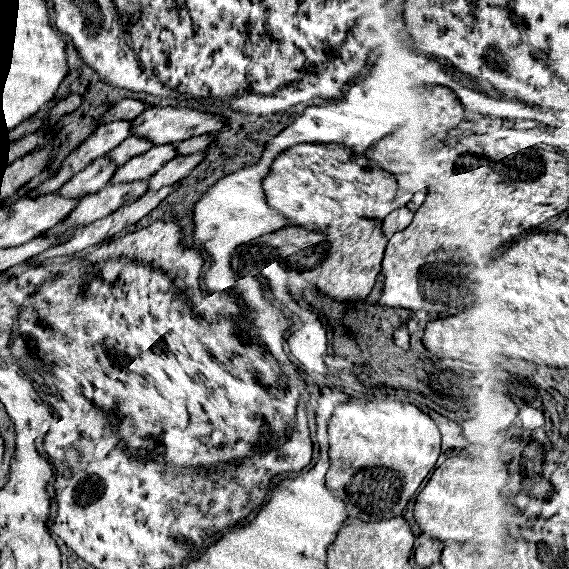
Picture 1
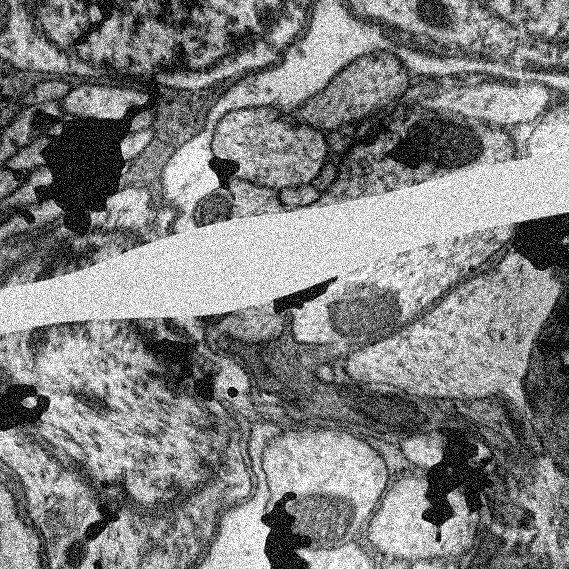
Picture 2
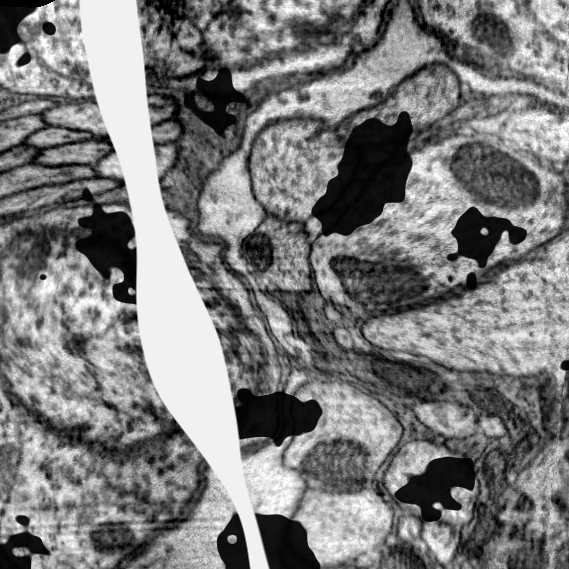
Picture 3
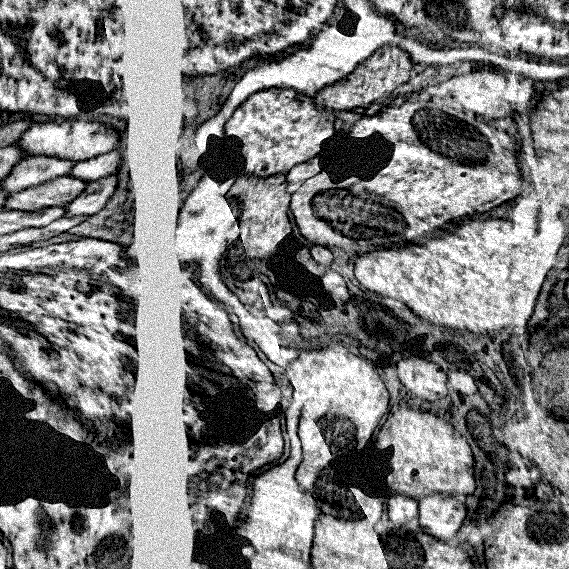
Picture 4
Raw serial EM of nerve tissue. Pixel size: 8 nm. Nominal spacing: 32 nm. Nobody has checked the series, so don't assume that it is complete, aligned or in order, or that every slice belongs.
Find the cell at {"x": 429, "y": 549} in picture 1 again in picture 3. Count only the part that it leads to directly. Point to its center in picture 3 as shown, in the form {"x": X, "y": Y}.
{"x": 410, "y": 528}

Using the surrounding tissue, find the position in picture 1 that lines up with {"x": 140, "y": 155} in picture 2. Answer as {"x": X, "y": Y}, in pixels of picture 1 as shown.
{"x": 176, "y": 184}

